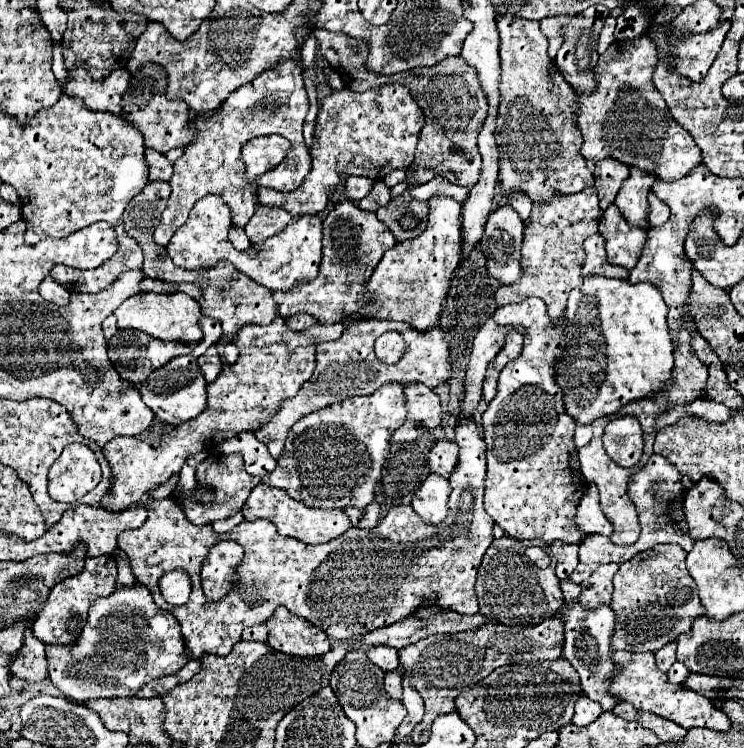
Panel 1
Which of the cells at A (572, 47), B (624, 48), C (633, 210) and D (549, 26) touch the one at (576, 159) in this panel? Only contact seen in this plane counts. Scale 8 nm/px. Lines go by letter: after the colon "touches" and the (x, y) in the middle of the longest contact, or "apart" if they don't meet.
A: touches (564, 78)
B: touches (578, 129)
C: apart
D: touches (547, 40)

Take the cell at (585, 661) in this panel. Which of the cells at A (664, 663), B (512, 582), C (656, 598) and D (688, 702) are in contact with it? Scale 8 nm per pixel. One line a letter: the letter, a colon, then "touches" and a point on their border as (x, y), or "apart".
A: apart
B: touches (562, 596)
C: touches (614, 626)
D: touches (615, 677)

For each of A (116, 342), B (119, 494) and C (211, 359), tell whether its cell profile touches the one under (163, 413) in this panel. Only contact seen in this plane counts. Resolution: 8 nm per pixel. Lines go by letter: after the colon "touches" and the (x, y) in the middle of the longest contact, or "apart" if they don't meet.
A: touches (163, 366)
B: touches (200, 412)
C: touches (201, 371)

